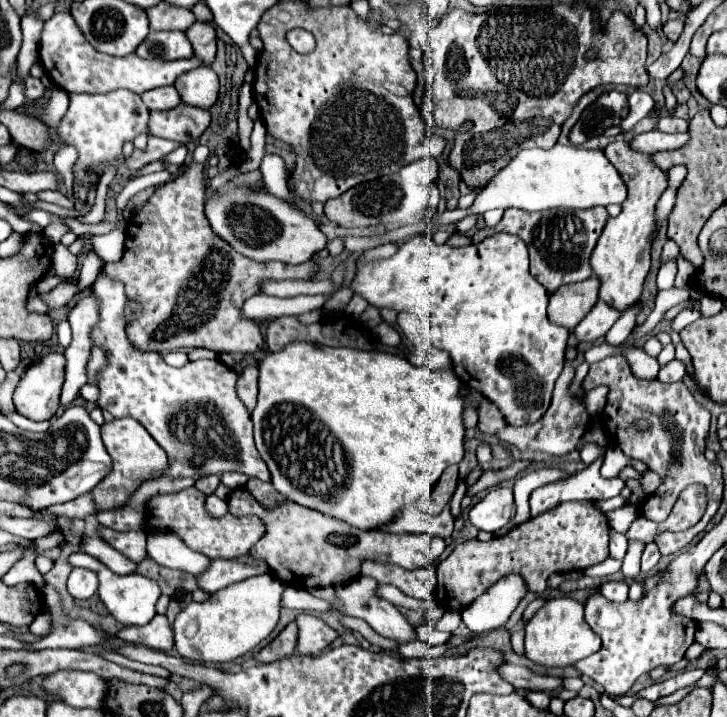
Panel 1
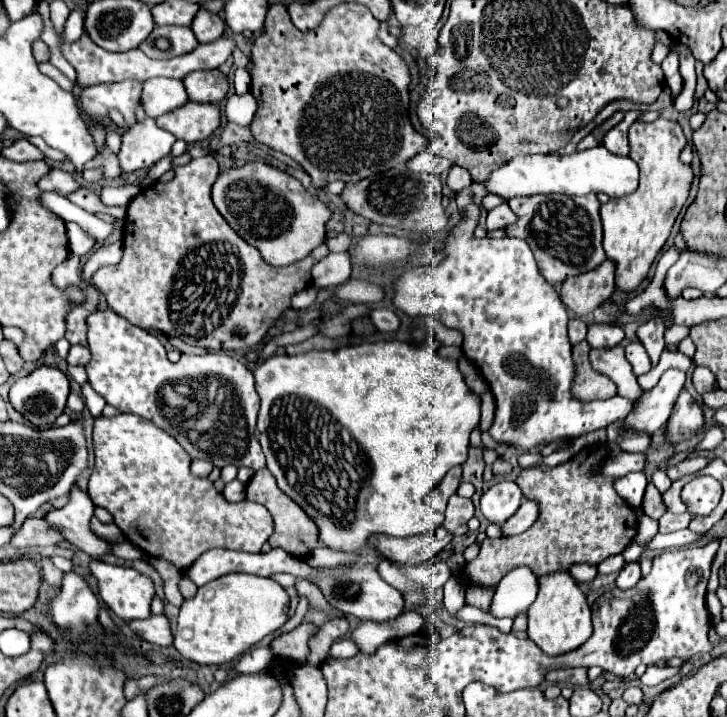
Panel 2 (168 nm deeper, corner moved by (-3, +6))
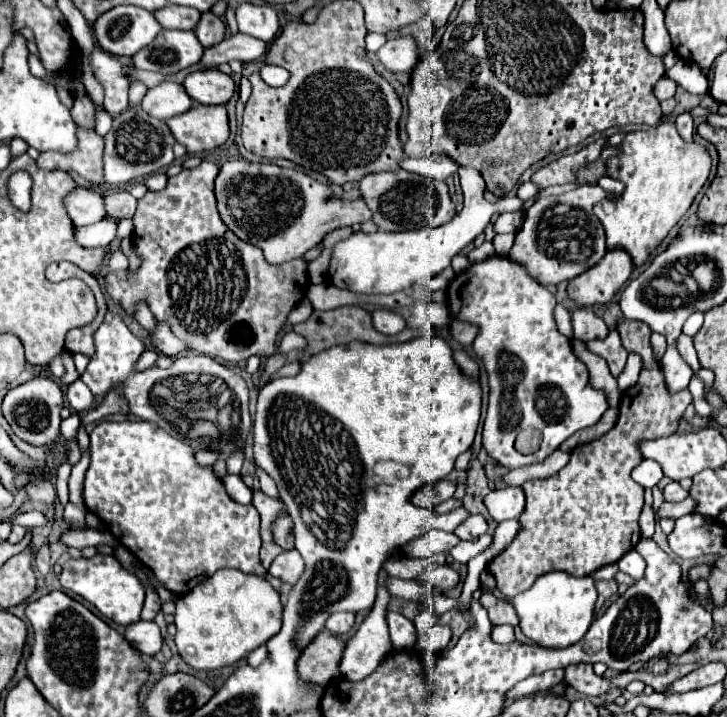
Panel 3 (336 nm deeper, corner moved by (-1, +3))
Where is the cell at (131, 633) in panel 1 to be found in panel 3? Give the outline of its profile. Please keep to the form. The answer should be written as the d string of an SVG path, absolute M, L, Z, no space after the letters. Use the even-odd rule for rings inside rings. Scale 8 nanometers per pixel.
M138 621L126 627L126 641L140 653L156 655L162 647L162 633L154 621Z

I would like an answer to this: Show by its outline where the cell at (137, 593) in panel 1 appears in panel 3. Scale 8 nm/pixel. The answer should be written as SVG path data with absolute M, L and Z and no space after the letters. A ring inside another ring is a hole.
M96 555L92 559L72 559L64 565L60 583L64 589L82 595L90 601L104 617L112 619L118 625L132 625L140 619L144 605L144 587L136 575L128 573L112 555Z

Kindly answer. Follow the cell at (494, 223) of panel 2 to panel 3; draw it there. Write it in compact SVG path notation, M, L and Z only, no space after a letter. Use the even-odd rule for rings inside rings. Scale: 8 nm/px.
M514 211L514 213L500 213L498 219L492 223L496 233L516 233L522 227L524 213Z

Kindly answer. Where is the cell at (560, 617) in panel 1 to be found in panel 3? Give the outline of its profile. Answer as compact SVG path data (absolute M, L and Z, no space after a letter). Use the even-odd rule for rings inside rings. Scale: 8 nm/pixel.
M550 571L538 577L528 591L514 597L512 605L520 617L520 629L530 641L544 649L564 649L578 643L586 635L594 619L596 597L598 595L592 577L578 579L562 571Z

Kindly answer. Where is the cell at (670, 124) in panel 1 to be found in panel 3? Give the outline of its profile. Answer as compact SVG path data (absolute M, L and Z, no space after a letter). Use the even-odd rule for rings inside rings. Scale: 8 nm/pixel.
M668 121L656 127L650 127L646 131L638 129L638 131L628 133L626 139L620 143L620 149L622 149L622 155L608 159L606 165L610 173L608 177L620 177L620 181L624 181L626 185L626 191L618 201L604 199L596 203L593 213L606 229L608 249L624 249L632 257L634 267L642 267L648 261L650 253L662 243L662 239L670 233L670 229L678 223L678 219L688 211L696 193L706 183L708 173L710 173L710 155L706 151L706 161L704 161L702 147L696 143L684 143L674 123L668 123Z

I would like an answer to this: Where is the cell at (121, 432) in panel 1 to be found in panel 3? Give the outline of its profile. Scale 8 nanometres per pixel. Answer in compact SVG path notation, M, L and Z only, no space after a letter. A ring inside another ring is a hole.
M102 421L94 427L90 433L90 467L84 481L84 501L86 507L104 521L120 545L150 567L158 581L172 593L186 595L192 587L224 567L262 579L268 575L260 563L260 517L254 505L232 501L212 467L196 465L192 447L150 421Z

